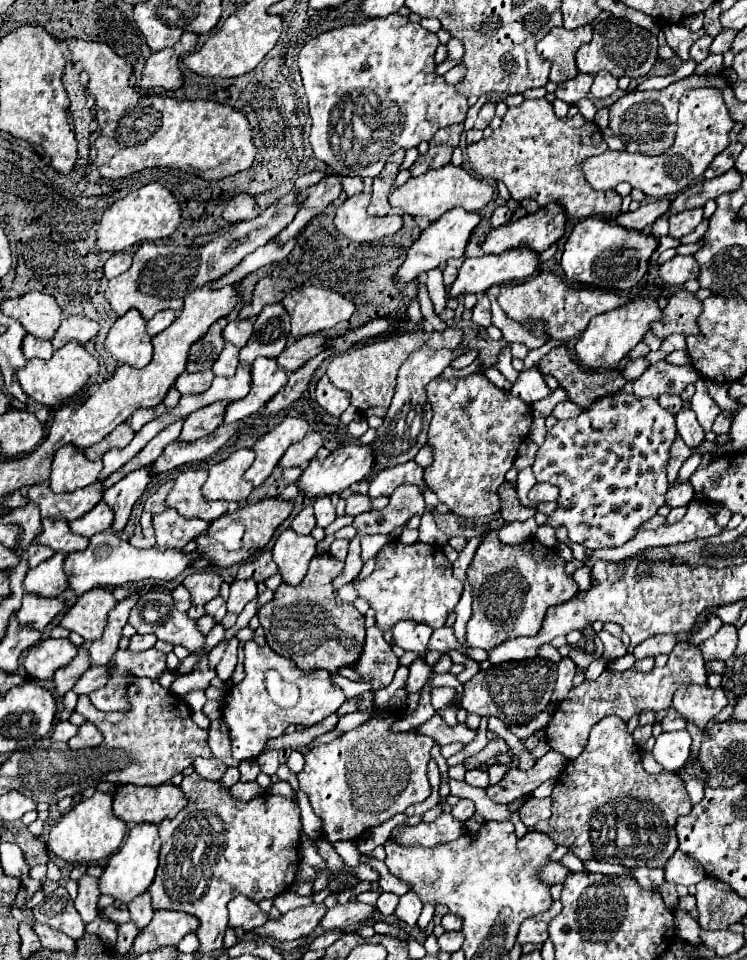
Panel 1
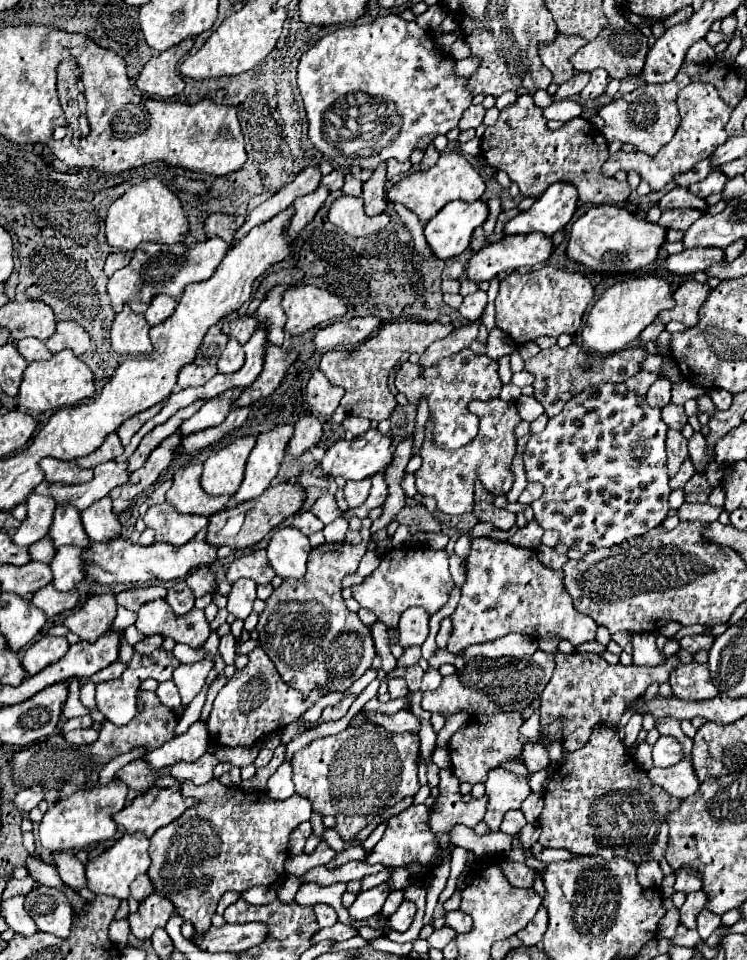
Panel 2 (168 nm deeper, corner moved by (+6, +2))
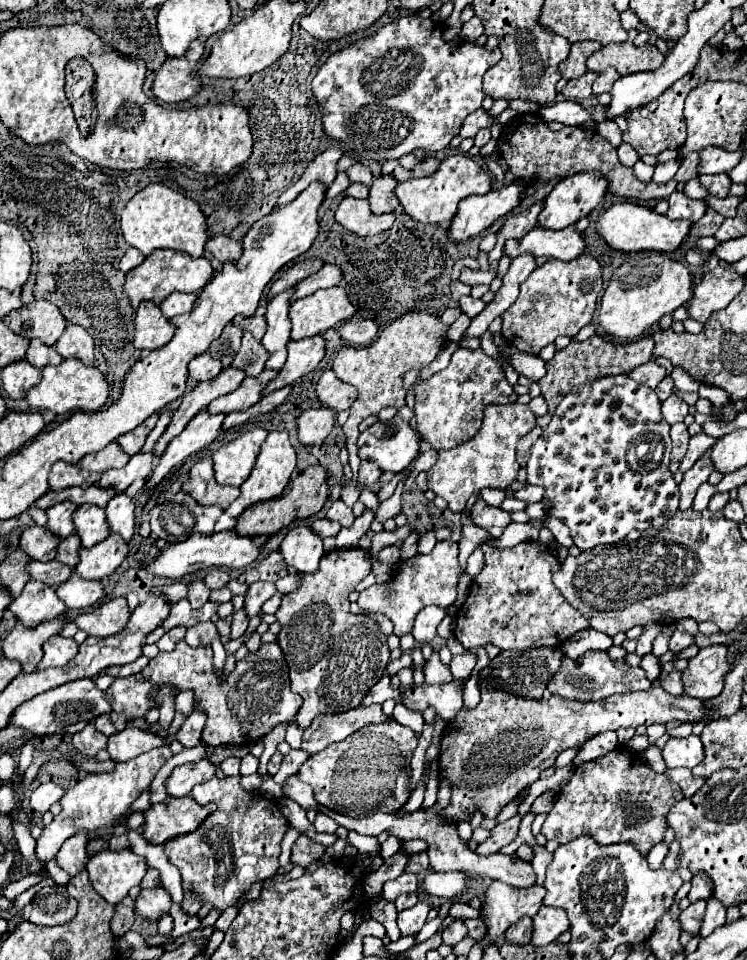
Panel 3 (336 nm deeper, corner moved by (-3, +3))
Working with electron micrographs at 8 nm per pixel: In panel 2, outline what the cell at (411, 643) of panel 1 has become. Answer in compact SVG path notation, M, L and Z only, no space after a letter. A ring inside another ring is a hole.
M406 609L400 619L400 645L412 647L422 645L428 637L428 613L424 609Z

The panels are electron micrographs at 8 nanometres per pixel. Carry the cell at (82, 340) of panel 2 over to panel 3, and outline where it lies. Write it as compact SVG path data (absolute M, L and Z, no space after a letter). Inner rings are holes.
M69 324L57 340L55 348L63 358L79 358L85 364L93 362L93 338L83 326Z

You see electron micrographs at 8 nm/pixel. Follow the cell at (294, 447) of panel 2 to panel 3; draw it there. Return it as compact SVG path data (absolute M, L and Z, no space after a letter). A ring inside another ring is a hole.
M331 408L305 410L297 420L299 442L301 444L321 444L333 430L333 424L335 424L335 416Z

